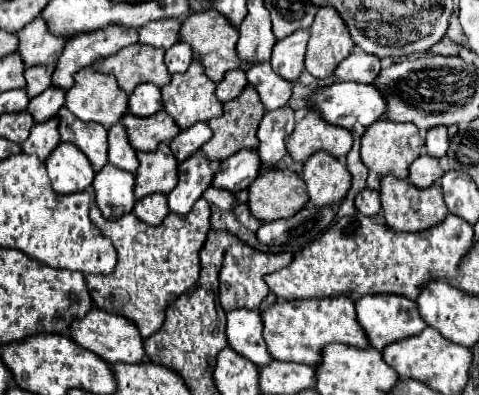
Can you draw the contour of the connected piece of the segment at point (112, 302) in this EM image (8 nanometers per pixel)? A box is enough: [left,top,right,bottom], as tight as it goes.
[86,199,212,337]

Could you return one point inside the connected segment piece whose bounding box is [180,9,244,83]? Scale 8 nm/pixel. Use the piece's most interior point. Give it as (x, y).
(213, 40)

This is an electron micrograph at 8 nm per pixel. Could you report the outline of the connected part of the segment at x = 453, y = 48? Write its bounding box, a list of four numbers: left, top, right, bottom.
[430,37,460,55]

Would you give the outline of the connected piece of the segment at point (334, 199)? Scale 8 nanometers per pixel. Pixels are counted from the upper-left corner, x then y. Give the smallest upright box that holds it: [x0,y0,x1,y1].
[302,151,352,207]

